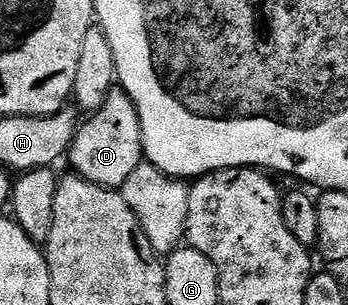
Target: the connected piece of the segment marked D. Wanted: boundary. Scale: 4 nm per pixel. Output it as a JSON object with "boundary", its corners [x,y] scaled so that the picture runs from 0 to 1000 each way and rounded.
{"boundary":[[[351,285],[322,289],[296,344],[259,370],[216,423],[198,502],[201,525],[201,561],[213,574],[293,616],[333,623],[351,620],[359,584],[371,584],[371,570],[382,570],[382,557],[394,557],[394,544],[414,534],[399,364]]]}

